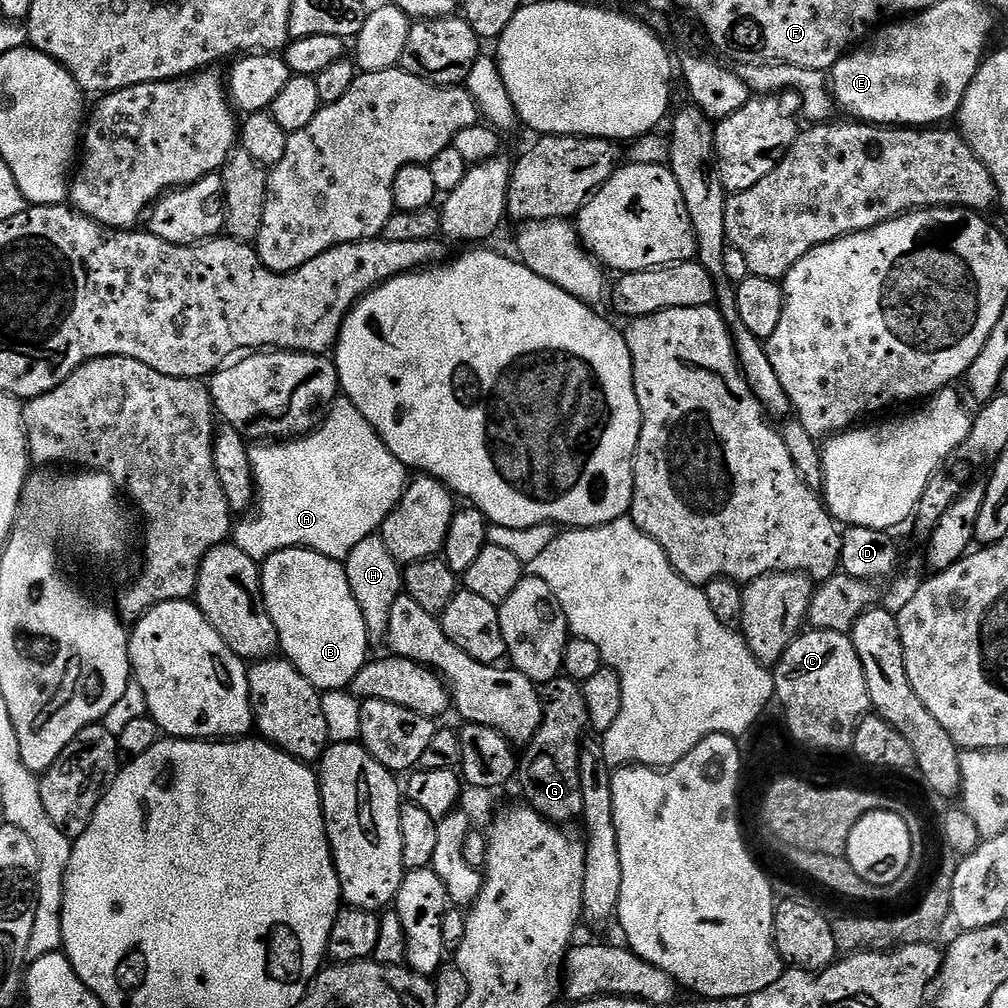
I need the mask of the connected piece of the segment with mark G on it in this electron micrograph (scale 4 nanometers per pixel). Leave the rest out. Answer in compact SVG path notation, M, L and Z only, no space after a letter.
M561 674L549 680L540 692L540 702L544 705L544 717L534 734L534 738L523 749L518 760L518 784L525 796L527 807L554 824L568 826L571 820L579 821L584 815L582 790L578 778L578 758L580 745L589 727L588 707L583 687L575 680Z

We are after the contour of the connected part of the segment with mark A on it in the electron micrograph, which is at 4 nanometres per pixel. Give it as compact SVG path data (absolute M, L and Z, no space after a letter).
M347 398L333 400L326 415L311 432L299 438L289 438L283 442L257 443L255 446L249 447L248 458L252 467L252 481L256 483L256 495L254 507L241 519L245 520L241 524L239 521L235 525L234 543L240 547L242 554L250 554L250 558L257 562L263 562L274 553L287 548L313 548L318 554L326 554L326 558L331 560L341 562L347 560L350 550L354 550L354 546L358 546L358 542L362 542L362 538L370 538L383 529L384 519L398 506L410 479L409 469L405 468L402 462L398 462L398 458L394 458L394 454L390 454L390 450L386 450L386 446L382 442L382 438L378 438L374 426L370 426L370 422L366 422L366 418L362 418L358 406L354 406Z

